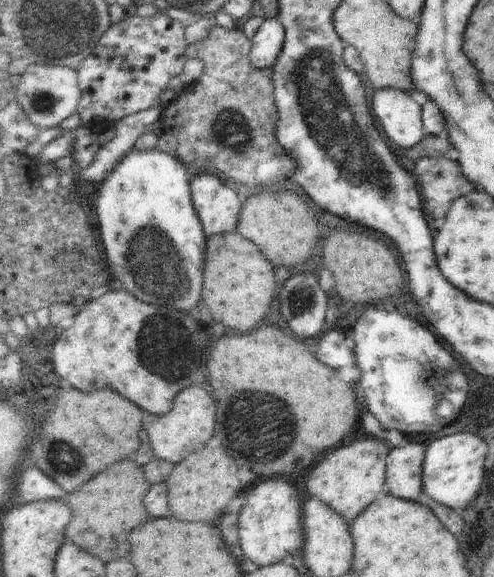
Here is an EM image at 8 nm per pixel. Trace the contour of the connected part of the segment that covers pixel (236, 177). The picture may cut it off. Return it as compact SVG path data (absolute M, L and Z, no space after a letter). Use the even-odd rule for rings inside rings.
M217 24L210 35L193 43L189 48L191 59L203 59L206 64L205 74L201 80L186 87L183 96L166 106L162 117L163 127L176 136L179 148L176 156L185 164L201 167L205 172L220 176L226 182L237 182L243 185L279 184L289 176L291 170L296 170L297 162L287 160L289 151L279 140L279 121L281 114L277 106L274 68L259 70L253 66L251 53L254 47L252 41L243 30L228 29Z

